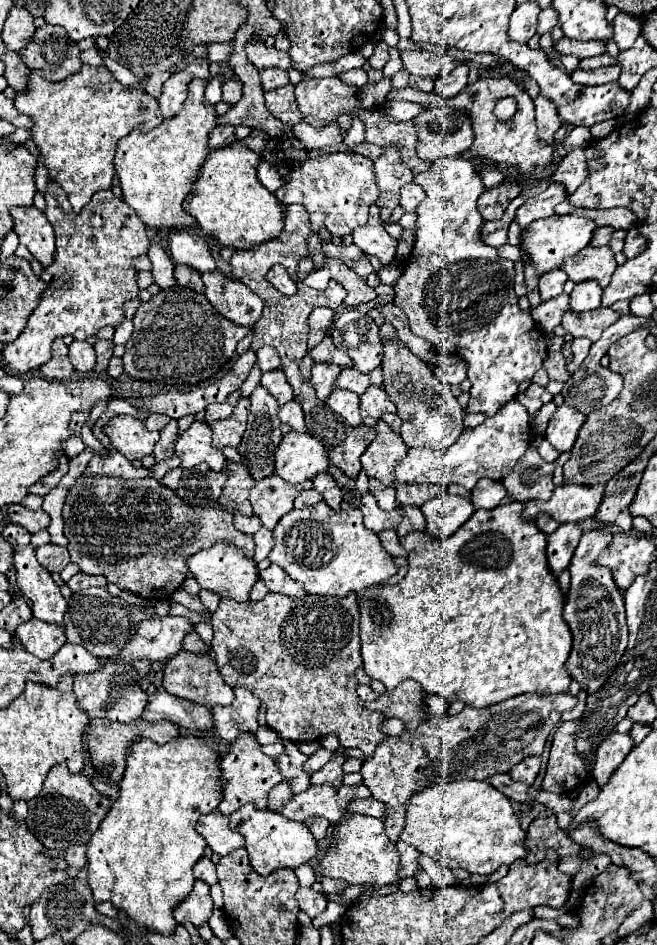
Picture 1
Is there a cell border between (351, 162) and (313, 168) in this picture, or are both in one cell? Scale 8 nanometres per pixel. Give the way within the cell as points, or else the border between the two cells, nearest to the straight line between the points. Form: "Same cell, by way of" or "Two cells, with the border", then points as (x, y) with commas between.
Same cell, by way of (332, 168)

